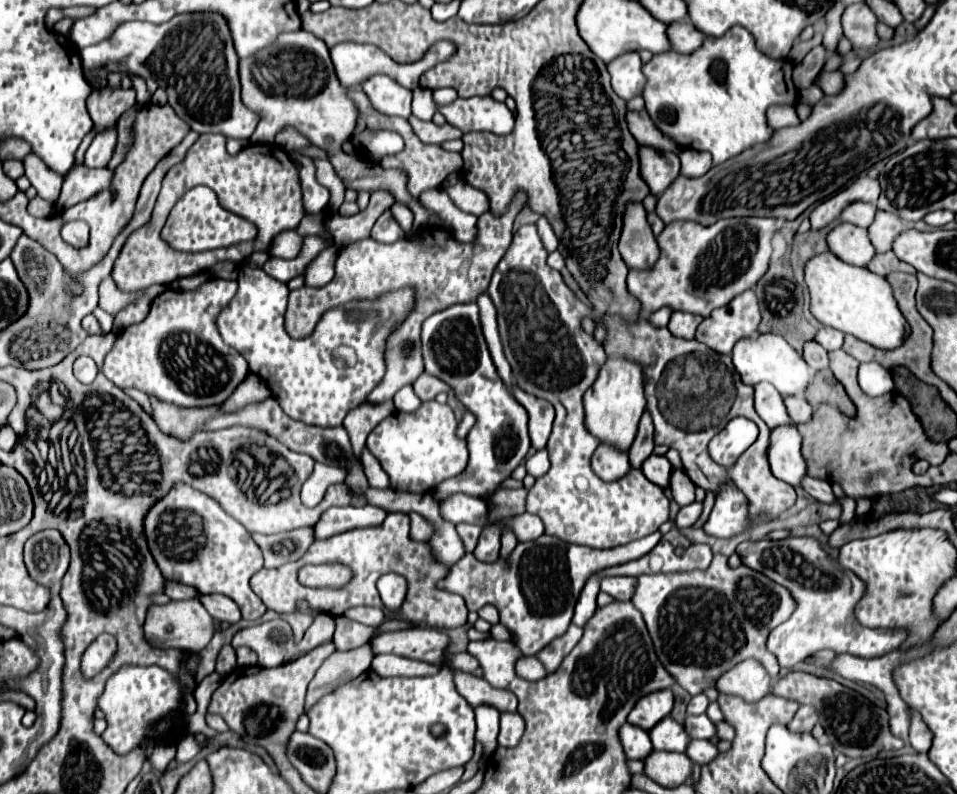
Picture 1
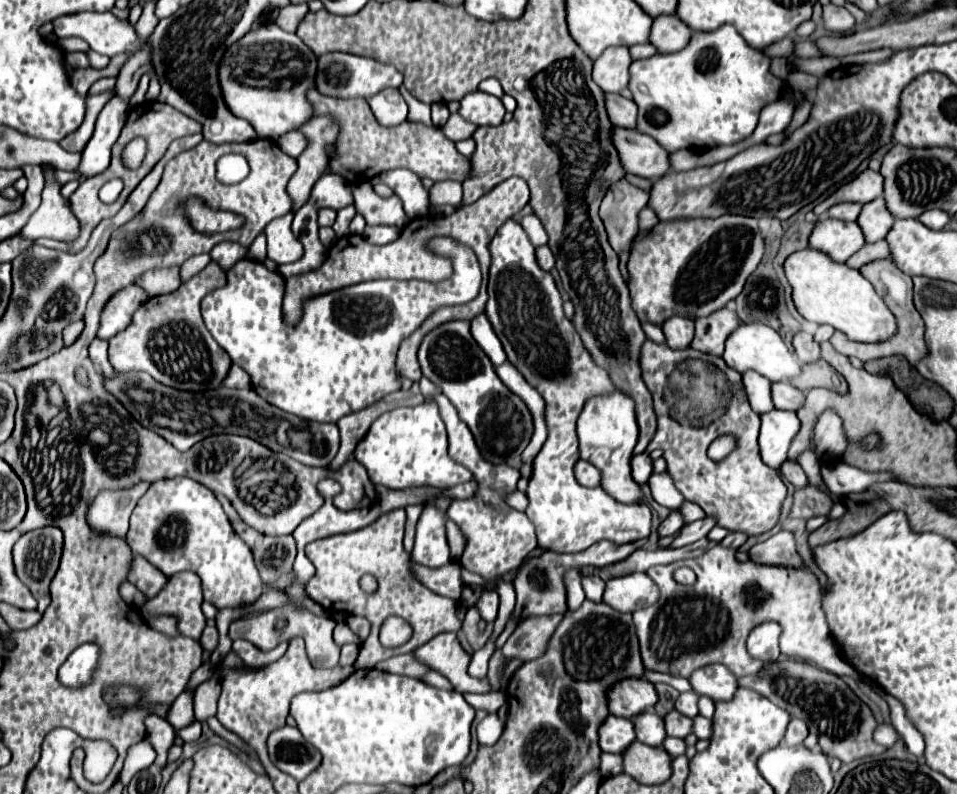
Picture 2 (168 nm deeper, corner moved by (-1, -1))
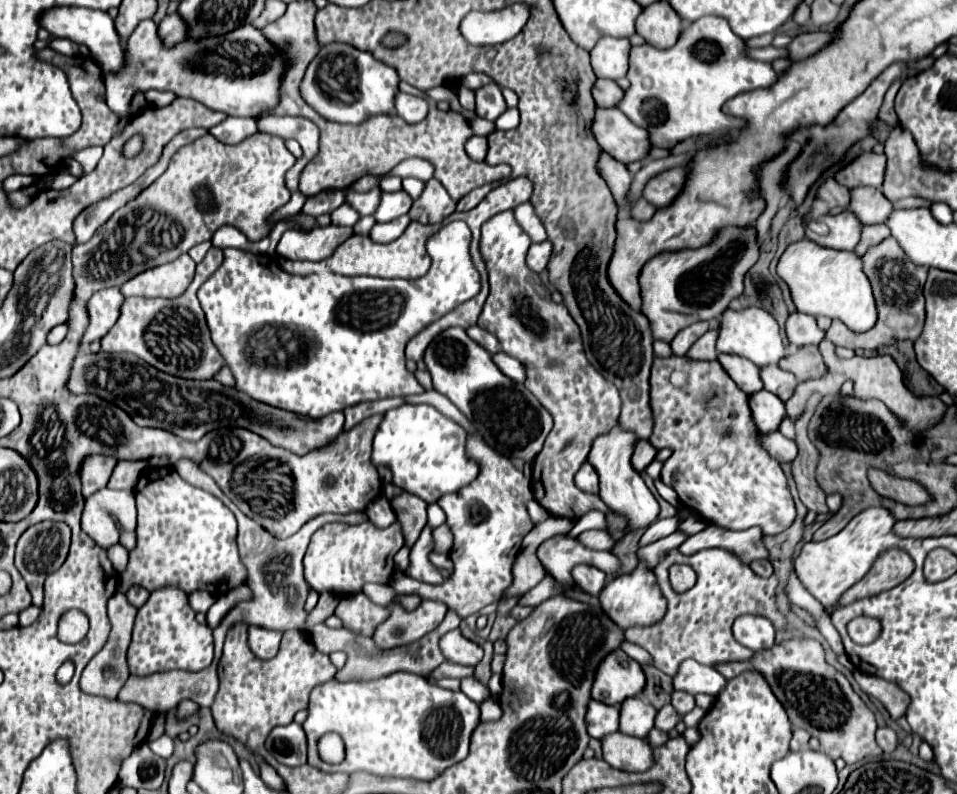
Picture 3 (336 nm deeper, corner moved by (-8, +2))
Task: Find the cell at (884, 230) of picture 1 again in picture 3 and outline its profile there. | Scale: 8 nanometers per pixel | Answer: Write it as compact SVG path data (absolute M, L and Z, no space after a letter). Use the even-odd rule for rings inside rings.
M856 187L852 189L850 211L860 219L862 225L876 225L876 223L886 223L894 207L880 189Z

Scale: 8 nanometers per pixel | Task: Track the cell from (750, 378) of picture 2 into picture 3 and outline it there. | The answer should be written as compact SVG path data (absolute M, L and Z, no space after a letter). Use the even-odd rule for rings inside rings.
M724 353L718 355L718 361L744 393L750 395L764 389L760 379L760 367L756 367L752 361L746 361L738 355L724 355Z

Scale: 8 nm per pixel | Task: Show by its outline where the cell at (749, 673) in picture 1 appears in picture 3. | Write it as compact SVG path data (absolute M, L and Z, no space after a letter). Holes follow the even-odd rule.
M686 659L680 669L678 675L674 677L674 689L698 695L698 693L706 693L716 697L724 687L726 687L726 677L722 677L722 673L718 673L714 667L710 665L702 665L694 659Z

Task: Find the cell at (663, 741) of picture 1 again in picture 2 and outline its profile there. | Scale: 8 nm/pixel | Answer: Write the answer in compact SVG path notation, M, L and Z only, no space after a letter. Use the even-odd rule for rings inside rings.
M647 710L639 716L633 716L633 724L635 724L635 734L637 740L649 746L661 746L665 740L665 732L663 732L663 718L655 716L653 710Z

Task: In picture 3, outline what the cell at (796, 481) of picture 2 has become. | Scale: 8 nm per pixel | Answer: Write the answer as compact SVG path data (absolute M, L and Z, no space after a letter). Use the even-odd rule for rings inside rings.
M770 433L770 435L760 435L762 445L770 451L774 459L780 463L792 463L794 457L798 455L798 447L794 441L786 439L782 433Z

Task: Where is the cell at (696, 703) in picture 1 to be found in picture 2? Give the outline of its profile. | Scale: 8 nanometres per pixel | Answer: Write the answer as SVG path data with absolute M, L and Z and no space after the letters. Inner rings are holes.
M683 692L677 702L675 702L675 710L689 716L689 718L695 718L699 714L699 708L697 708L697 698L695 692Z

